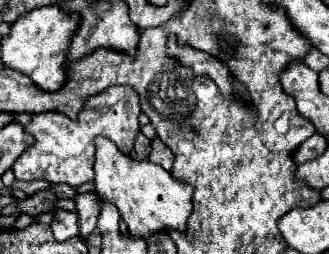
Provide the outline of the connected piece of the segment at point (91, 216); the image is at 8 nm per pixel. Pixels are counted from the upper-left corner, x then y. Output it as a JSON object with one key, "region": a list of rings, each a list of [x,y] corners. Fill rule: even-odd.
{"region":[[[75,195],[75,205],[77,205],[77,215],[81,219],[81,237],[87,237],[87,233],[91,233],[95,229],[95,223],[97,223],[97,211],[99,211],[99,201],[95,195]]]}

